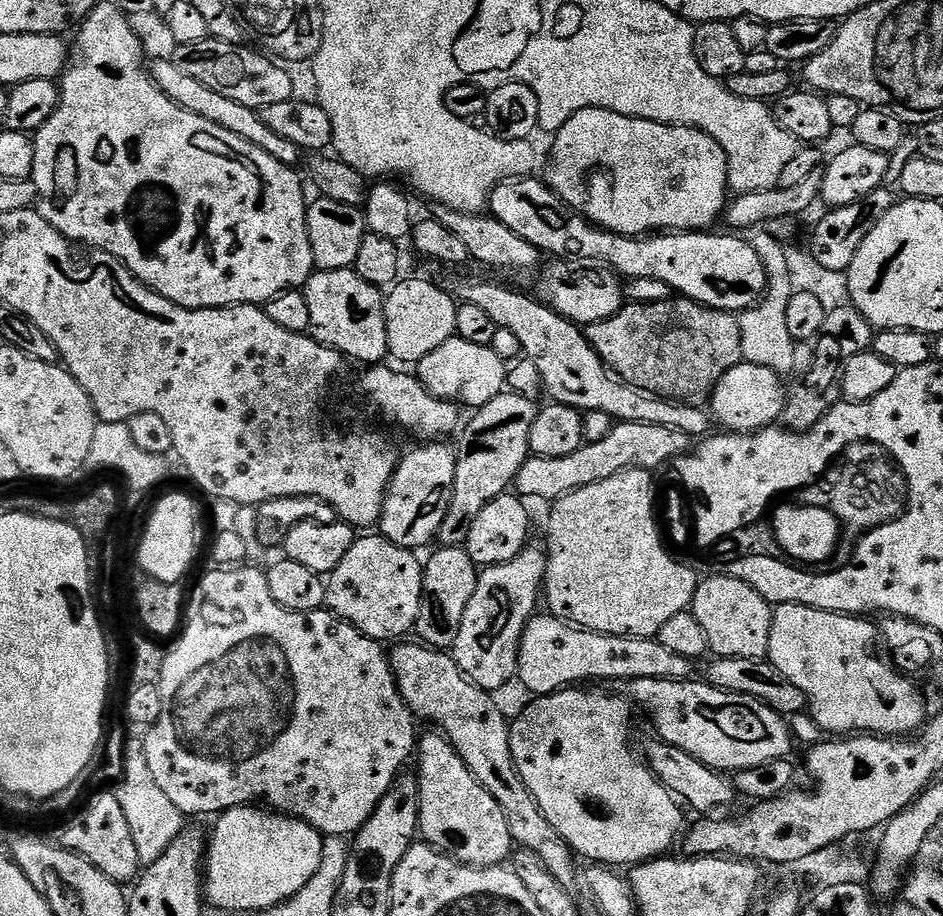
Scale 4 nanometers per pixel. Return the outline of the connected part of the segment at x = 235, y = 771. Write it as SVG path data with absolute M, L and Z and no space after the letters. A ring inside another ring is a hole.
M216 566L213 572L208 572L196 584L196 589L190 592L190 599L186 604L186 623L183 625L182 631L171 641L172 649L169 647L164 654L162 662L161 676L158 681L162 698L162 714L158 718L156 724L147 729L143 741L146 750L146 766L150 766L150 774L154 774L154 782L158 782L158 787L166 794L166 798L170 798L170 802L174 802L174 806L178 806L178 810L182 810L185 818L192 816L208 816L225 812L227 808L242 808L245 806L267 806L269 809L284 813L285 816L296 816L300 820L305 820L310 826L317 828L321 834L327 836L351 837L360 831L361 826L369 820L374 814L374 810L378 806L378 802L382 802L382 798L387 792L393 791L396 775L404 768L404 763L408 759L413 759L414 753L418 748L418 731L416 732L417 717L412 715L408 709L408 703L402 698L400 688L396 684L396 675L392 673L392 662L389 653L386 651L385 645L379 640L371 640L368 636L364 636L354 627L340 619L339 616L332 615L331 611L321 610L318 612L295 612L294 610L286 610L274 602L274 594L270 594L270 582L268 581L267 571L261 568L246 568L247 566Z

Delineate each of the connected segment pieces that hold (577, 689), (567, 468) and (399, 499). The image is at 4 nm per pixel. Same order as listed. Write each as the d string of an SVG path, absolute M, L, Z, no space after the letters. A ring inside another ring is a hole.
M573 686L561 688L559 692L551 692L548 696L535 697L532 703L522 711L521 716L511 721L510 750L518 770L522 774L522 782L526 782L530 794L534 794L538 806L546 814L550 826L554 826L554 830L558 830L560 837L572 847L572 851L577 857L583 858L585 856L586 859L592 860L588 862L595 862L600 866L620 866L616 864L635 866L671 853L668 851L671 850L672 843L676 839L676 843L681 839L682 833L686 828L686 823L684 824L685 809L682 807L681 801L673 796L670 789L652 773L651 768L637 753L637 757L632 753L632 748L628 745L628 719L631 718L632 712L634 713L632 701L623 695L620 695L620 697L615 696L612 692L603 692L600 688L603 687Z
M616 422L606 438L602 438L600 442L586 442L578 450L565 456L529 455L522 470L518 470L514 488L521 497L537 496L540 500L555 502L582 486L602 482L628 468L657 470L667 460L669 463L675 461L677 456L683 456L689 448L688 433L677 428L650 422Z
M424 442L421 448L399 457L396 473L388 484L388 493L384 495L384 509L380 515L379 531L385 540L409 550L421 550L428 543L436 540L436 532L442 526L442 518L446 518L452 487L454 486L454 470L456 469L456 448L448 442Z

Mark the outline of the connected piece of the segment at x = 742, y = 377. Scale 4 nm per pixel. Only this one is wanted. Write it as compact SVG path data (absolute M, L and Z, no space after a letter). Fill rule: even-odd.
M741 362L734 366L717 383L710 399L710 412L725 425L730 432L759 432L760 429L775 425L784 415L784 402L786 399L786 384L783 384L781 373L770 370L766 366Z

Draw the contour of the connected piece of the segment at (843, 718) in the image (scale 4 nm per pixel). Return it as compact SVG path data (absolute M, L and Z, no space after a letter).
M804 604L775 607L769 661L802 690L816 724L828 734L875 734L904 738L924 727L926 702L917 686L878 654L879 627L866 618L820 611Z

